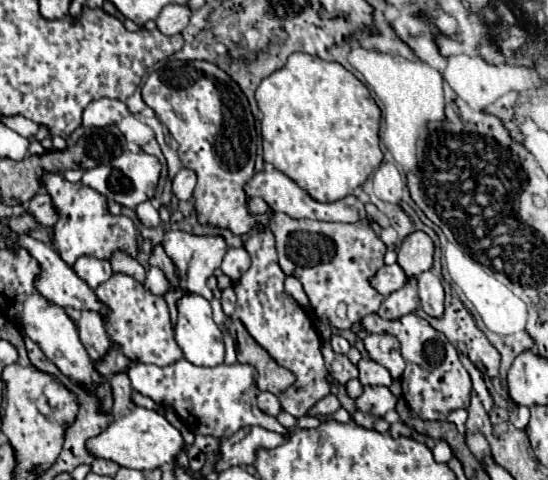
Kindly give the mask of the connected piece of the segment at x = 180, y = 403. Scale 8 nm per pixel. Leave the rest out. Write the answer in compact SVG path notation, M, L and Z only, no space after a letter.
M187 359L179 363L157 367L145 363L131 363L127 375L133 383L133 389L145 397L151 397L155 403L165 403L173 407L179 419L187 425L193 433L213 435L217 439L227 439L239 431L239 427L267 427L271 431L287 431L275 417L257 409L255 399L257 387L255 384L255 367L233 363L233 365L215 365L215 367L197 367Z

